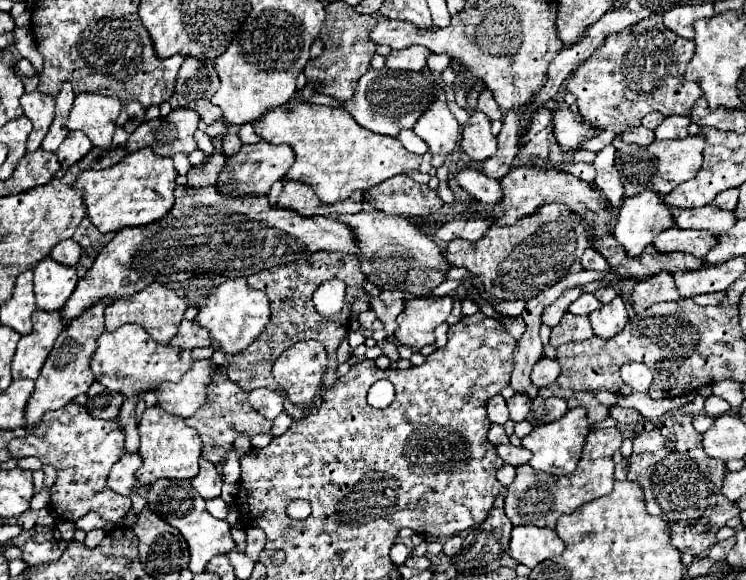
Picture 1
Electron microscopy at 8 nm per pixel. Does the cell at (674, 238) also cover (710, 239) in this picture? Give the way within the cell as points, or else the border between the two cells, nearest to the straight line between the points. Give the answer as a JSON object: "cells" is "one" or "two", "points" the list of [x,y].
{"cells":"one","points":[[685,241]]}

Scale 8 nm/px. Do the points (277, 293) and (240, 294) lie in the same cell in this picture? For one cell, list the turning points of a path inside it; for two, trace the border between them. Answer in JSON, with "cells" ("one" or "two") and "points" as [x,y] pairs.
{"cells":"two","points":[[228,356],[239,355],[240,352],[251,347],[256,340],[259,340],[271,318],[268,297],[261,290],[250,288],[247,285],[247,279]]}

